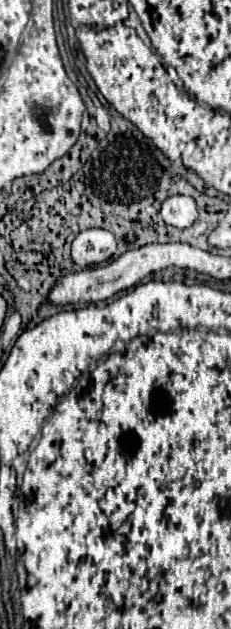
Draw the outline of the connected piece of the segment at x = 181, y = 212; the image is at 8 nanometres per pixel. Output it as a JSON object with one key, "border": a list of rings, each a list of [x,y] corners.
{"border":[[[175,195],[175,197],[165,199],[161,207],[161,217],[171,227],[177,227],[177,229],[191,227],[197,219],[197,207],[195,207],[193,197]]]}

